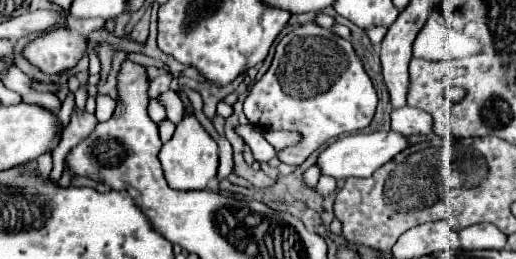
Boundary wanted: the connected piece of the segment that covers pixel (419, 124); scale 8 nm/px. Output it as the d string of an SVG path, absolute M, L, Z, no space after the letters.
M403 106L399 110L393 110L391 118L393 118L391 128L399 134L405 134L405 136L433 134L433 118L429 118L429 114L425 114L425 110Z

